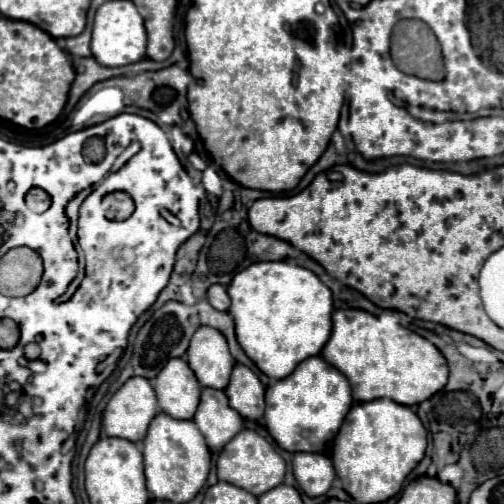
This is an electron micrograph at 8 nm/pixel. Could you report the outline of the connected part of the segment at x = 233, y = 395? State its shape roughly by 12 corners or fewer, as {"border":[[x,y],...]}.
{"border":[[244,364],[226,386],[230,406],[248,420],[264,414],[264,386]]}

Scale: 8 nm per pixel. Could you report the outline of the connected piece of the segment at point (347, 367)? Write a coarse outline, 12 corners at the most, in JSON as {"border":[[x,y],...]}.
{"border":[[337,308],[322,358],[352,398],[412,406],[448,380],[403,312]]}

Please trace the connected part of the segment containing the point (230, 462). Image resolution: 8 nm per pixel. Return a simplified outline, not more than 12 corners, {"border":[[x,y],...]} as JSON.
{"border":[[242,430],[216,460],[218,480],[254,496],[282,484],[286,464]]}

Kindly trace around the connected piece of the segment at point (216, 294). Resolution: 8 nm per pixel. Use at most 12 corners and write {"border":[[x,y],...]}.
{"border":[[220,284],[208,288],[206,300],[216,310],[228,310],[230,296]]}

